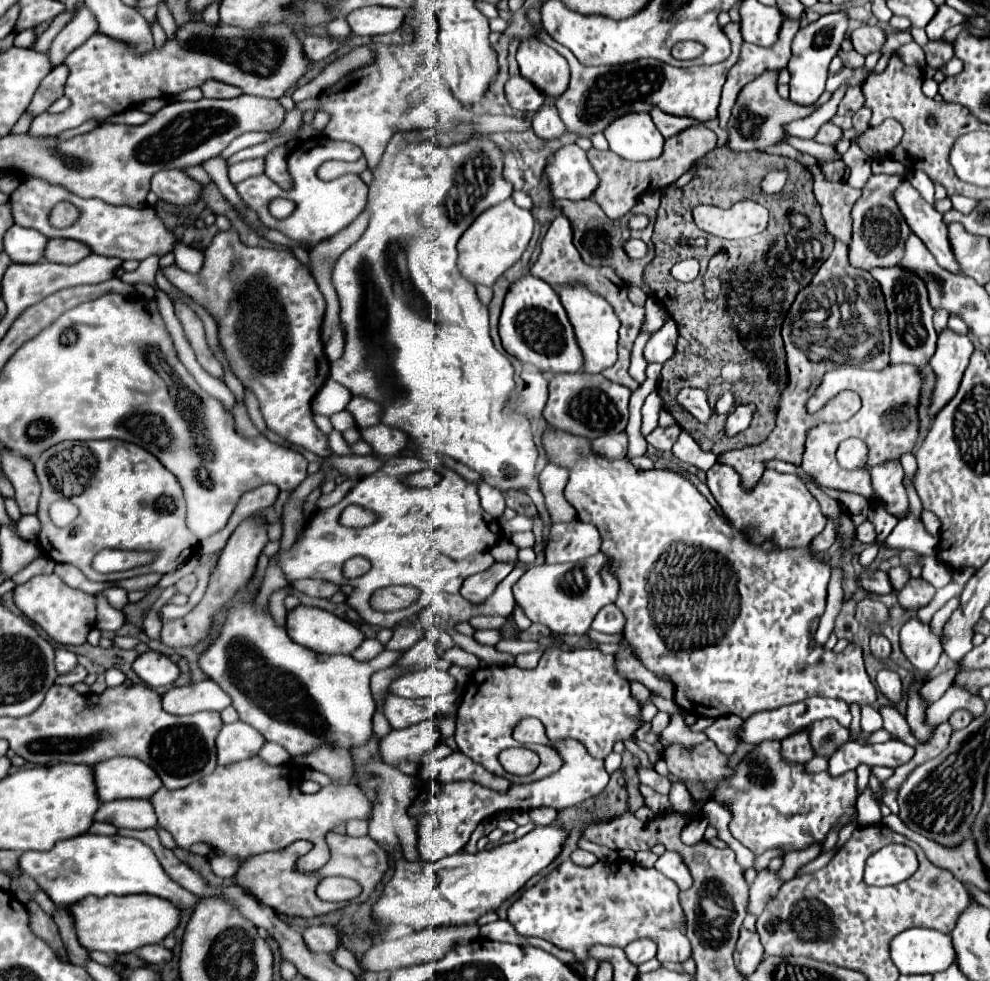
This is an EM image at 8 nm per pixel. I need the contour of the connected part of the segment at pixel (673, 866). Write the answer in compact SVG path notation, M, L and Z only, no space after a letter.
M666 850L658 862L656 862L656 868L664 874L664 876L670 876L680 890L690 890L692 888L692 876L690 876L690 870L688 866L684 864L684 858L680 852L676 850Z

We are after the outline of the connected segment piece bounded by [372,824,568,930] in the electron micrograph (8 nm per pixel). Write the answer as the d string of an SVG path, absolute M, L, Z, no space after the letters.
M564 826L534 828L524 838L500 844L476 854L458 852L438 862L396 862L392 880L376 902L372 916L382 924L406 924L414 930L430 926L474 924L486 912L496 910L506 898L516 894L532 876L548 868L562 852L568 832Z

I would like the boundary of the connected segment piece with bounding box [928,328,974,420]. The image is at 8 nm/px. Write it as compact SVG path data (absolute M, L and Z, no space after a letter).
M944 330L938 338L938 348L930 358L930 368L936 376L934 390L930 396L928 416L930 420L954 398L958 392L960 380L968 366L968 360L974 352L974 342L970 336L956 336L952 330Z

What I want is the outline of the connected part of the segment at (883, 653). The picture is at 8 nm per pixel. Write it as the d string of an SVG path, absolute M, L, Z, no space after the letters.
M874 632L870 634L870 648L872 648L874 656L878 656L882 660L890 656L890 640L882 634L874 634Z

